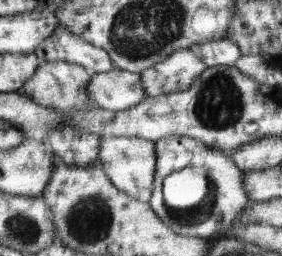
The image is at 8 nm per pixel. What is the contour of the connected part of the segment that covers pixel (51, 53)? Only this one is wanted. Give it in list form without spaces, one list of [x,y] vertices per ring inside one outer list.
[[[61,25],[36,47],[34,54],[39,65],[65,60],[83,66],[93,73],[108,72],[114,68],[113,60],[106,50],[86,42]]]

